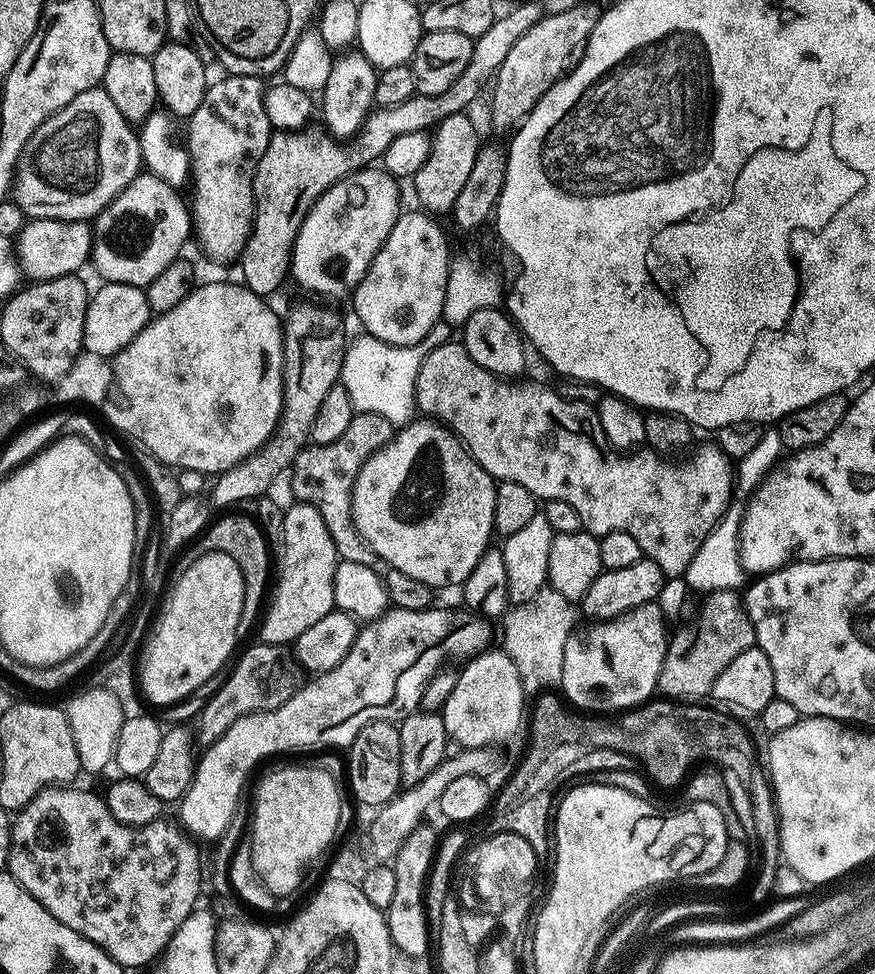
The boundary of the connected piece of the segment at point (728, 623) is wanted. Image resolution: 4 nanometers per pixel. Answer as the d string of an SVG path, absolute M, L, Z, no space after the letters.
M722 589L711 591L705 598L692 632L696 636L673 635L662 662L660 677L656 683L659 695L677 702L700 702L711 693L718 674L742 654L742 650L756 647L754 626L739 591Z

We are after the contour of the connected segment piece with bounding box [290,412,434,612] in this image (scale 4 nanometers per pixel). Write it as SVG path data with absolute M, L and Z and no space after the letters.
M356 412L350 426L342 433L342 438L329 444L309 443L301 448L290 465L292 472L292 492L302 504L313 504L322 514L322 522L326 522L326 530L330 530L330 538L334 538L334 550L340 560L358 562L362 566L370 566L384 580L391 603L402 610L426 610L433 607L434 590L426 582L418 582L418 578L410 578L410 574L402 574L402 570L394 570L358 534L356 523L352 517L352 491L354 482L360 473L360 467L378 450L382 450L392 441L394 427L381 414Z

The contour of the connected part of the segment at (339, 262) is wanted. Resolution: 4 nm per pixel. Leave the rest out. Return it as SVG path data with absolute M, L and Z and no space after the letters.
M369 166L352 172L349 176L343 176L337 184L330 186L330 190L326 190L322 198L314 202L310 214L306 214L298 230L298 238L292 247L291 279L296 279L306 291L317 292L328 300L351 297L362 282L366 270L370 270L370 262L374 262L390 230L394 230L396 217L402 211L400 192L396 189L396 184L397 181L387 172L379 167Z

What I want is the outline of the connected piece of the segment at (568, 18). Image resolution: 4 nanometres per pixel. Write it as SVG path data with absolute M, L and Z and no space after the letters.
M587 6L579 8L571 8L565 12L554 12L539 20L534 26L530 26L530 30L526 30L526 34L522 34L522 38L518 38L518 42L514 42L514 46L510 46L510 54L506 54L506 62L502 62L502 66L495 74L490 84L490 93L492 92L492 101L488 104L488 112L492 115L492 124L496 128L508 128L519 125L520 121L531 112L542 93L550 90L550 86L554 82L564 79L571 72L572 67L578 63L584 53L584 45L587 44L590 34L596 25L597 13L591 12Z

